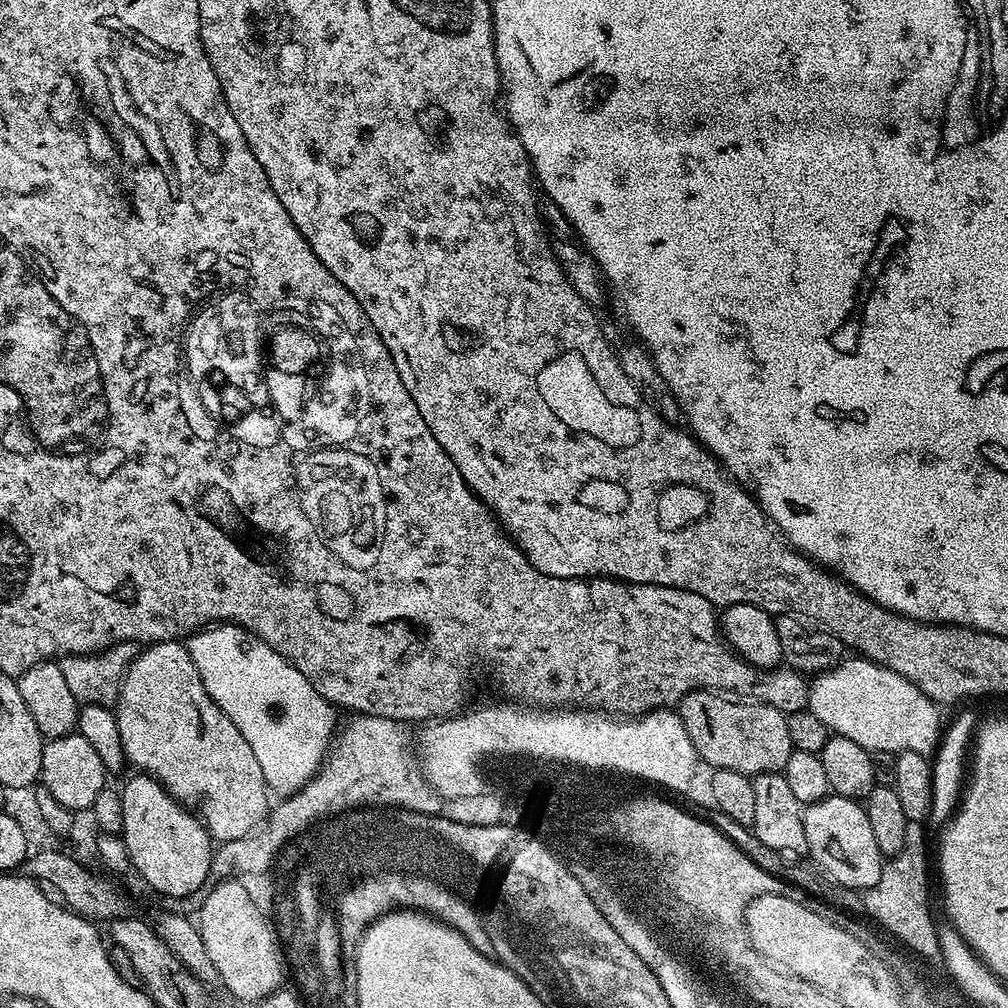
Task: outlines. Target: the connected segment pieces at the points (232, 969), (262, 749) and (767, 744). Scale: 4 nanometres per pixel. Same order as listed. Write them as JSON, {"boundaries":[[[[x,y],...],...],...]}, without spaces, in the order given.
{"boundaries":[[[[229,878],[207,889],[208,897],[198,904],[198,927],[219,981],[238,999],[259,1002],[270,993],[281,991],[286,961],[273,921],[264,917],[247,886],[240,883],[244,882]]],[[[231,622],[205,626],[187,637],[186,647],[198,674],[210,694],[210,698],[238,726],[242,738],[250,742],[258,766],[262,766],[264,781],[273,793],[291,794],[298,792],[320,770],[338,732],[337,709],[306,682],[306,678],[286,658],[282,658],[262,638],[247,632]]],[[[701,690],[684,697],[678,711],[697,757],[714,769],[734,770],[749,778],[767,772],[783,772],[794,751],[787,715],[769,704],[741,702]]]]}

